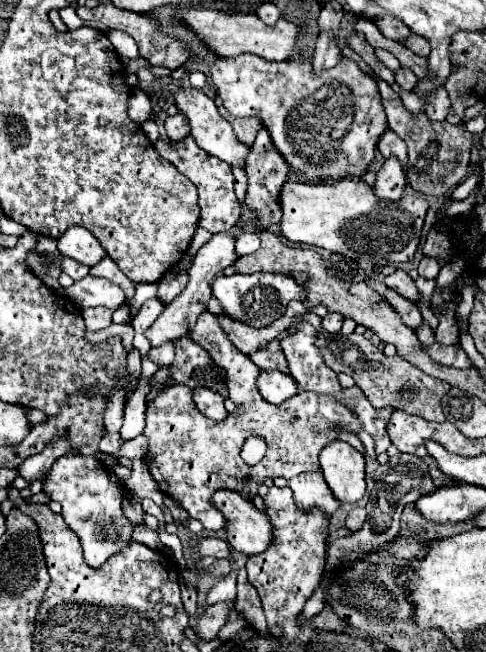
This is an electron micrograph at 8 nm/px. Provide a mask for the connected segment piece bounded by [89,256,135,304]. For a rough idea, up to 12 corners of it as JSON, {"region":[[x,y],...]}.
{"region":[[109,257],[90,268],[91,275],[118,284],[127,304],[135,294],[135,284]]}

